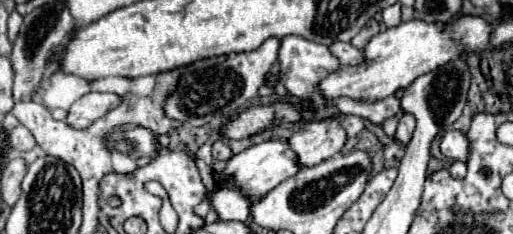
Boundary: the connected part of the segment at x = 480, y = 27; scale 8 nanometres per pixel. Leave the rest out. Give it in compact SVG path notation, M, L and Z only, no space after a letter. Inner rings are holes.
M460 16L452 24L426 24L422 20L402 22L400 26L386 28L370 38L364 46L362 56L364 62L356 66L342 66L336 72L328 74L320 84L320 92L324 98L346 96L358 102L376 102L396 94L400 88L412 84L418 76L436 70L438 66L458 58L464 50L484 50L490 46L492 26L484 18Z

